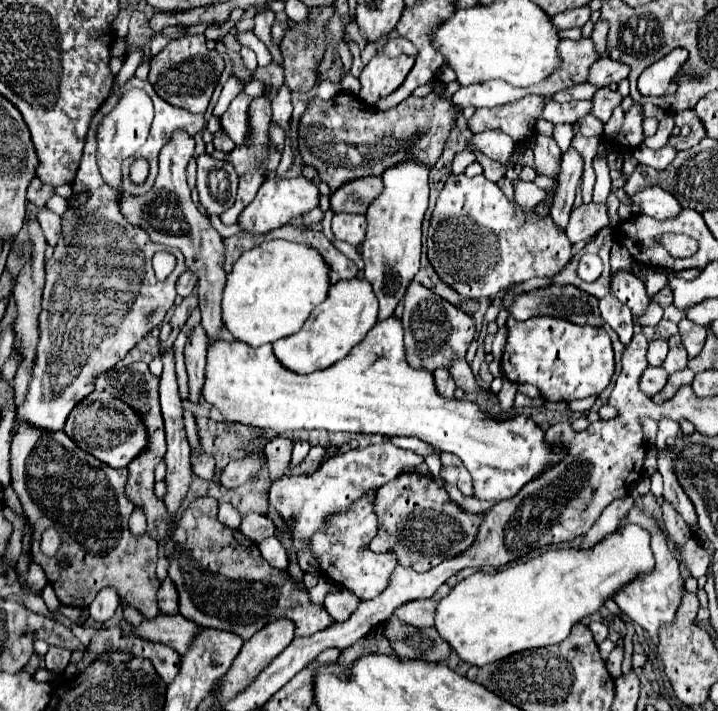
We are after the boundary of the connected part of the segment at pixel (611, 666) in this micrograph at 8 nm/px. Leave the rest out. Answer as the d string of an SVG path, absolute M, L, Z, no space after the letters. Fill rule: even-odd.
M615 646L615 650L609 654L609 658L605 660L607 664L607 670L613 678L619 678L621 676L621 660L623 660L623 648L621 646Z

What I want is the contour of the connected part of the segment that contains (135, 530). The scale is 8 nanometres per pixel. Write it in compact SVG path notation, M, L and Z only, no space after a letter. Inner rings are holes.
M135 508L135 510L133 510L133 514L131 514L131 518L129 518L129 530L131 530L131 534L135 534L135 536L145 534L145 512L143 512L141 508Z

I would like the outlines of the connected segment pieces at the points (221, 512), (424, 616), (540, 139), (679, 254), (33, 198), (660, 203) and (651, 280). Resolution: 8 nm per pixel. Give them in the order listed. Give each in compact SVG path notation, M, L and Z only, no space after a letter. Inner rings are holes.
M220 503L218 507L218 520L231 529L238 529L241 516L238 510L229 503Z
M437 592L433 598L401 604L395 610L395 616L411 626L433 626L433 612L435 612L435 606L439 600L441 600L441 594Z
M537 134L530 144L532 144L531 148L534 160L537 162L537 168L539 168L539 174L541 176L557 178L557 168L559 168L559 162L561 162L559 160L561 152L559 152L559 146L555 144L555 140Z
M663 234L655 238L673 258L687 258L697 252L697 242L683 234Z
M33 178L33 180L31 180L31 184L29 184L29 188L27 188L27 200L29 200L29 202L33 202L37 208L45 206L45 202L47 202L53 194L55 194L53 186L43 184L43 182L41 182L41 180L37 180L37 178Z
M657 186L637 192L637 196L633 196L633 204L637 204L643 210L643 214L655 220L669 220L679 216L681 212L681 204L669 192Z
M649 268L647 270L647 280L645 280L647 296L655 296L665 286L667 286L667 274L665 274L665 270L661 270L661 268Z

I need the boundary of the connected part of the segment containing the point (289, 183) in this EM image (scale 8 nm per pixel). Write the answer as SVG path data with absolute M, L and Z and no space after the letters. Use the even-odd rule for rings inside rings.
M269 178L259 188L255 200L241 212L237 218L237 224L243 228L243 232L249 234L267 234L271 230L277 230L285 226L293 216L305 214L319 206L319 190L313 180L307 178Z

